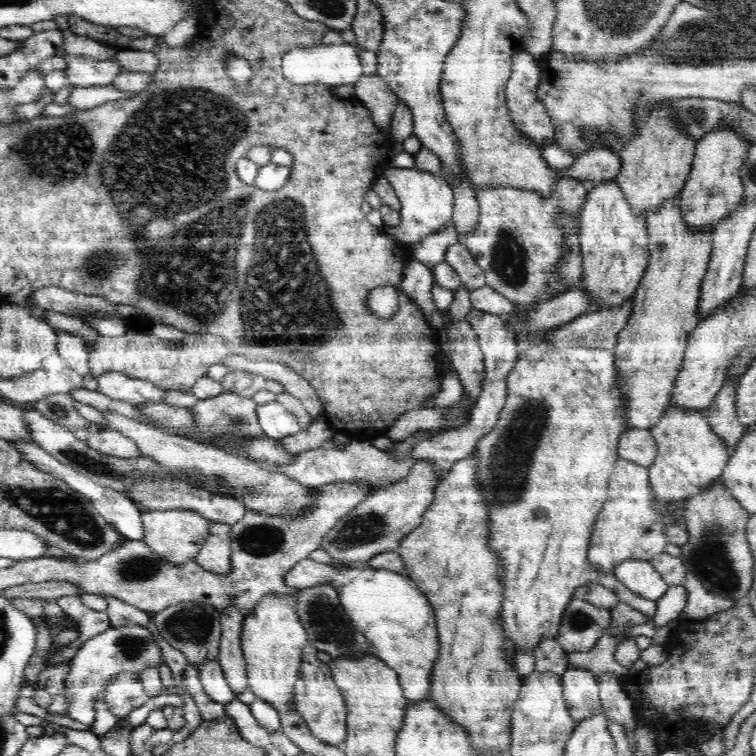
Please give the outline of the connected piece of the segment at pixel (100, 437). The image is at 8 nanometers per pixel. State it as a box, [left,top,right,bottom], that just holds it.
[86,428,141,459]

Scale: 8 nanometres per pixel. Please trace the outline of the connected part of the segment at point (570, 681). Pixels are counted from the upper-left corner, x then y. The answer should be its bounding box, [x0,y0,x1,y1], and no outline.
[561,666,602,724]

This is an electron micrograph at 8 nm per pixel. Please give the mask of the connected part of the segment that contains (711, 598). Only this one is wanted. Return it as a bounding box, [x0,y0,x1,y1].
[681,574,736,621]

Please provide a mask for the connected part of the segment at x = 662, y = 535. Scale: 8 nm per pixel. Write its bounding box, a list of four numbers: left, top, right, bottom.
[588,458,668,574]

